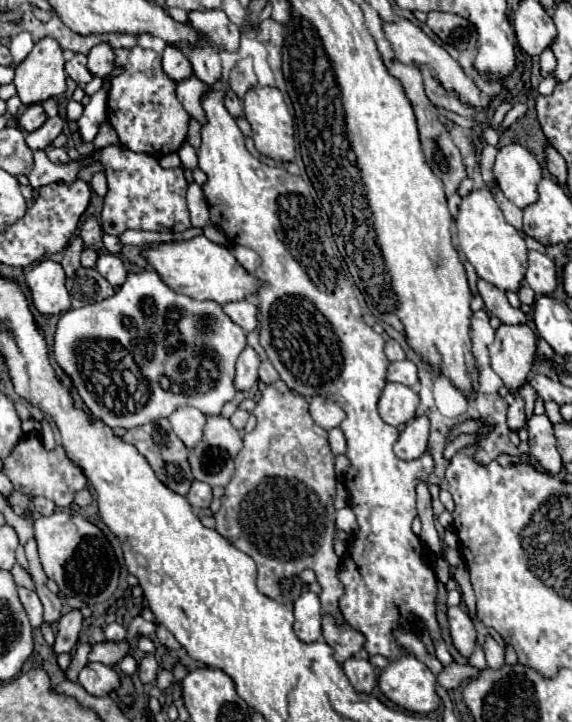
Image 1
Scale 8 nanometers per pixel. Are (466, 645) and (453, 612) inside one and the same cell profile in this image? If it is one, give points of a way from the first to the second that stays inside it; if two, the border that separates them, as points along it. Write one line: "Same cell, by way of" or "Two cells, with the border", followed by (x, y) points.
Same cell, by way of (471, 635)

